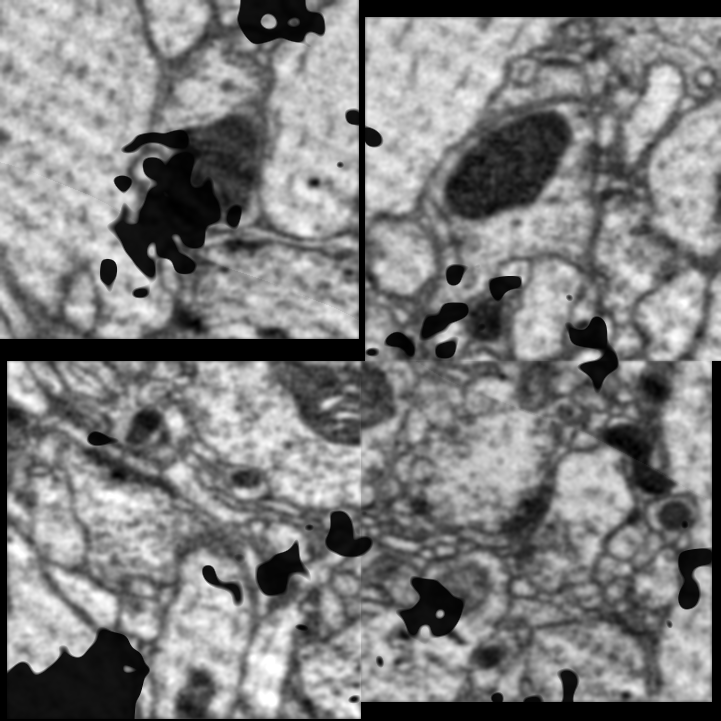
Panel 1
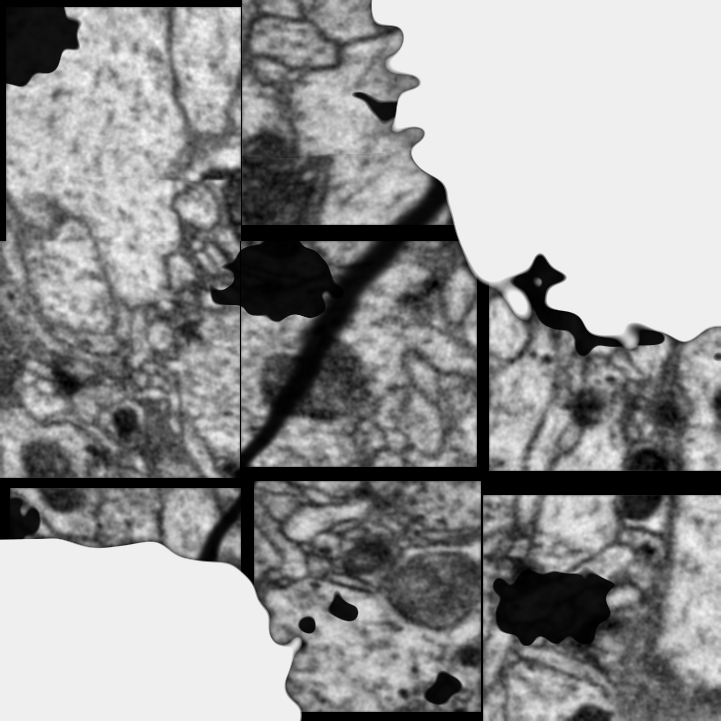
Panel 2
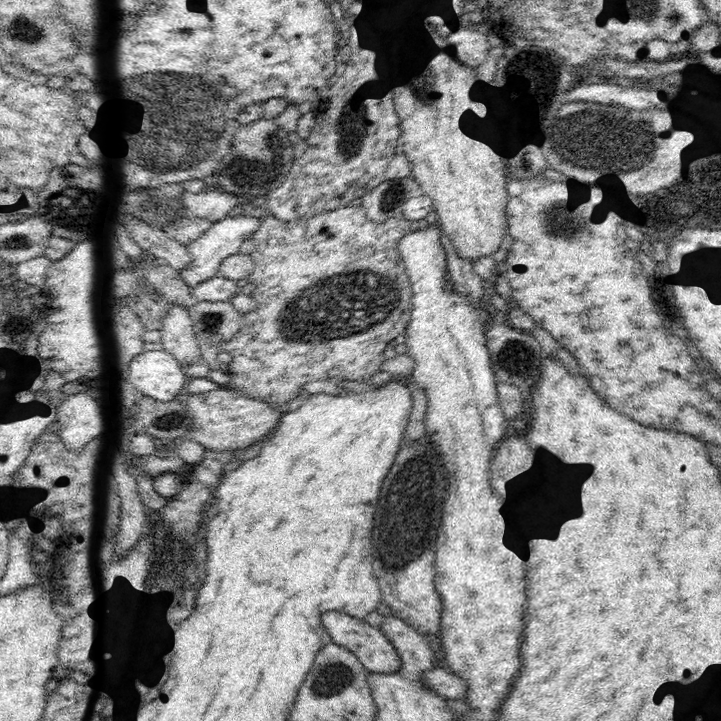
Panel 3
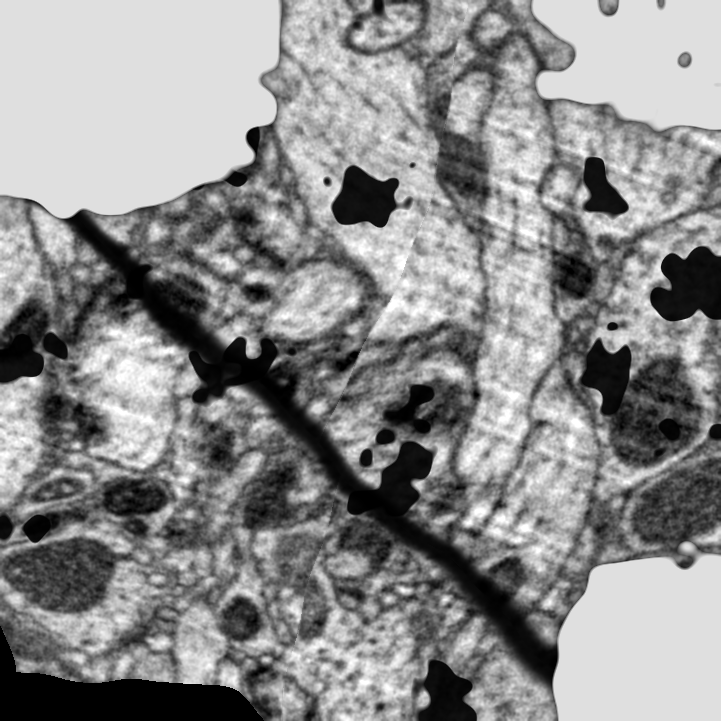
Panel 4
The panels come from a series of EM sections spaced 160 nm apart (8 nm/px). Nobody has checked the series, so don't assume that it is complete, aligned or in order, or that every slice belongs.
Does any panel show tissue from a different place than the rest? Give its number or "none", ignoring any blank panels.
none

